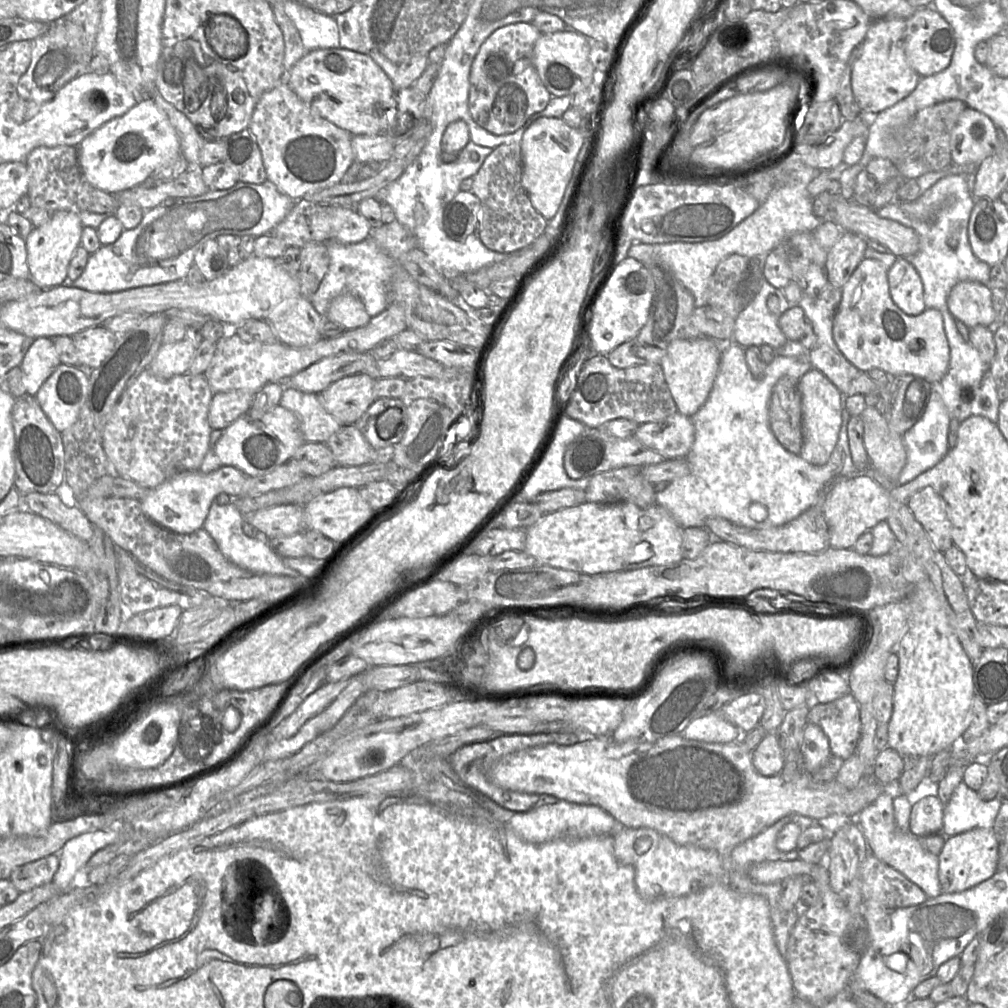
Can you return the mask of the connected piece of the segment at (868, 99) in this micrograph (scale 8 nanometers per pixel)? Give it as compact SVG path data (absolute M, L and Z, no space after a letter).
M903 18L873 19L860 44L860 56L853 65L851 86L853 95L866 117L874 117L911 94L920 76L910 66L904 51Z

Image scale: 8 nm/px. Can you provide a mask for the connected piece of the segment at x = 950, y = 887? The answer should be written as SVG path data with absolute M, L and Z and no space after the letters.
M976 828L946 837L938 861L938 877L942 893L958 893L977 886L998 871L998 841L994 830Z

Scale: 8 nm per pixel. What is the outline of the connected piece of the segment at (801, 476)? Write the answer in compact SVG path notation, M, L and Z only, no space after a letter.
M730 341L729 347L722 354L719 370L707 401L698 410L698 412L691 417L695 430L694 443L689 453L685 457L690 467L690 473L686 476L677 478L669 482L663 491L655 493L655 503L666 509L674 518L674 520L677 522L677 524L682 528L704 527L705 522L708 518L720 517L729 520L734 524L746 528L766 529L770 527L782 526L788 523L789 521L795 519L801 513L809 509L812 505L819 504L819 506L823 506L823 498L828 493L829 489L832 488L833 485L845 481L855 476L856 474L865 474L859 472L855 468L852 461L852 456L849 447L848 433L847 433L847 425L851 415L849 414L846 408L844 408L842 411L842 425L840 428L837 444L828 462L824 465L821 466L813 465L807 462L806 460L804 460L800 455L789 452L787 449L785 449L782 446L782 444L778 441L778 439L773 434L769 423L769 402L771 399L771 394L774 386L782 377L785 376L793 377L795 379L800 379L811 368L813 367L809 360L809 352L807 352L806 357L787 357L782 355L776 355L773 361L767 364L763 376L757 379L751 374L748 368L746 357L745 357L745 348L737 344L735 341Z

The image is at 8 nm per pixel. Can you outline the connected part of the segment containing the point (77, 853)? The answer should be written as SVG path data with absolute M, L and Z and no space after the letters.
M91 831L70 839L59 853L60 864L52 882L60 893L69 889L75 874L98 850L119 840L119 831Z

